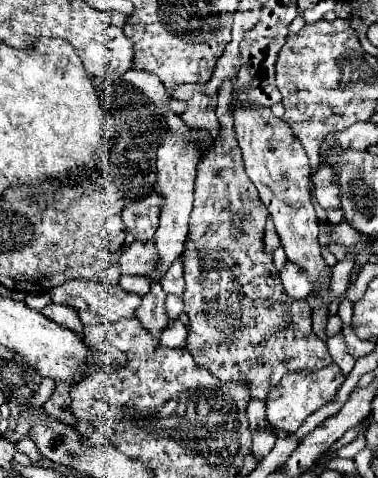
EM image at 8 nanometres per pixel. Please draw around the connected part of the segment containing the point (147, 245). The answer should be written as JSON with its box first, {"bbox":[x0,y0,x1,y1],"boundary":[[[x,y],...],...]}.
{"bbox":[120,237,158,275],"boundary":[[[154,237],[148,241],[134,241],[132,245],[124,249],[122,257],[128,259],[120,263],[122,273],[142,275],[142,273],[152,271],[152,267],[158,263],[158,251],[154,247]]]}

